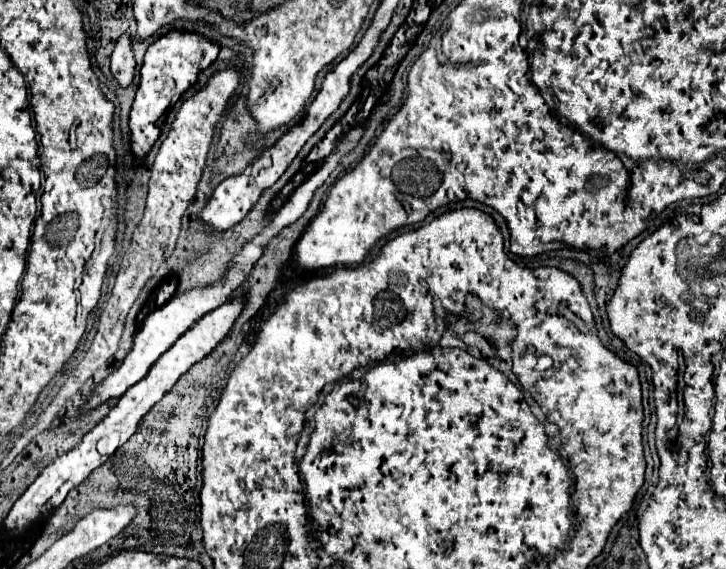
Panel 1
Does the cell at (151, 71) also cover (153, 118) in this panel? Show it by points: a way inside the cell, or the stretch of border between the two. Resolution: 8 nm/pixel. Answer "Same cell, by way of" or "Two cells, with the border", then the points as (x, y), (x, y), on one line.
Same cell, by way of (144, 84), (152, 114)

